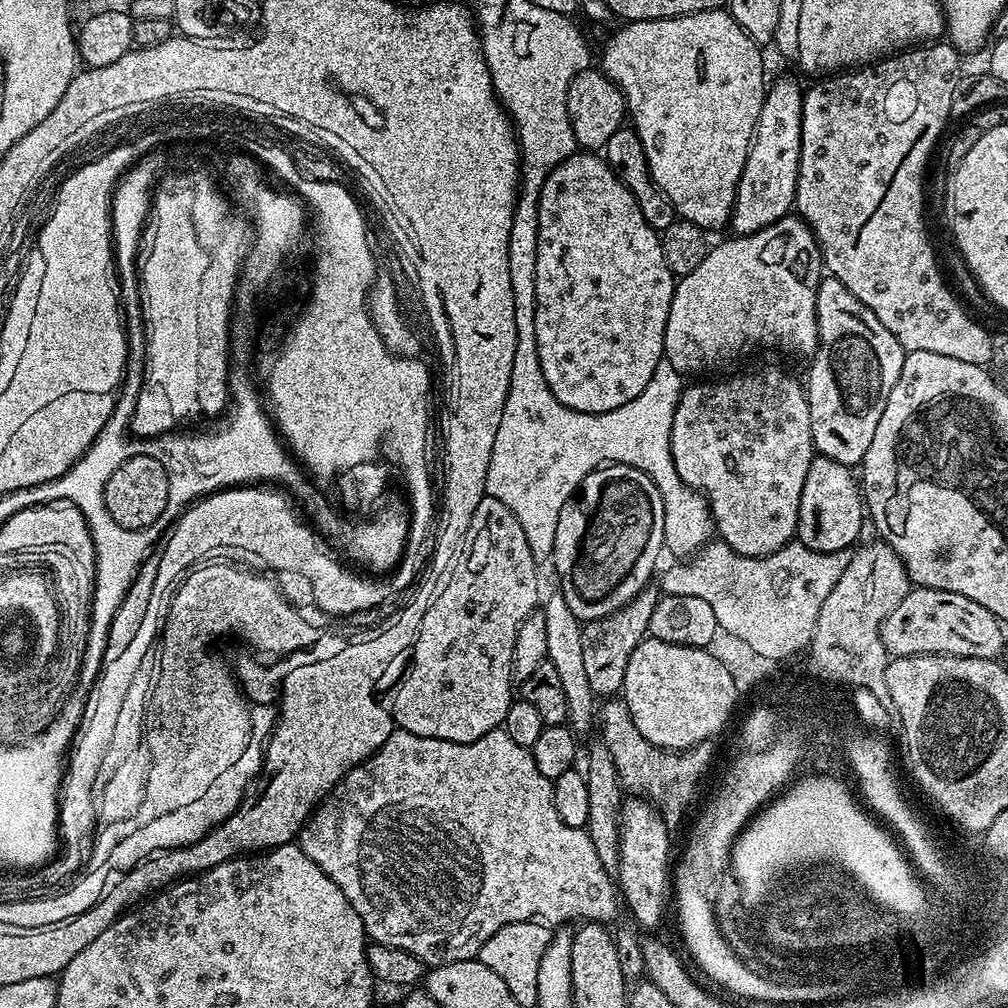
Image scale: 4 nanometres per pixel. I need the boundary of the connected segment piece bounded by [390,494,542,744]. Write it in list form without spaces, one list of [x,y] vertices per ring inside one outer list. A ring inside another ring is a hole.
[[[486,494],[482,502],[478,502],[474,518],[470,518],[462,555],[455,561],[446,583],[426,610],[426,618],[422,618],[416,643],[410,649],[412,665],[392,696],[392,722],[399,731],[465,744],[503,725],[506,710],[510,710],[514,699],[514,638],[518,634],[518,626],[522,626],[531,612],[537,611],[542,600],[536,568],[538,562],[534,554],[530,554],[530,546],[518,518],[514,518],[498,498]]]

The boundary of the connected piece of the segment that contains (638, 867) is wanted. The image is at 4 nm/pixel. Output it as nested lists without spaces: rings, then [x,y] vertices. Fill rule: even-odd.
[[[628,798],[620,807],[620,867],[618,891],[623,903],[632,911],[631,919],[641,929],[656,928],[664,920],[664,911],[670,908],[670,862],[668,866],[668,835],[670,829],[660,813],[643,798]]]

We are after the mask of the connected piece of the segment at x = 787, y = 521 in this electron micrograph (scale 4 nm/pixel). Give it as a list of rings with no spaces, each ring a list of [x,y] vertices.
[[[760,368],[757,372],[748,372],[745,376],[732,376],[729,380],[720,380],[717,384],[692,384],[679,393],[674,410],[674,426],[670,429],[671,446],[674,454],[674,466],[678,470],[678,478],[689,484],[696,492],[701,492],[712,512],[711,523],[720,531],[719,539],[728,544],[743,556],[769,556],[793,543],[798,522],[798,506],[802,498],[802,486],[806,482],[806,470],[810,470],[810,462],[814,455],[812,431],[810,430],[810,406],[805,389],[788,372],[780,368]]]

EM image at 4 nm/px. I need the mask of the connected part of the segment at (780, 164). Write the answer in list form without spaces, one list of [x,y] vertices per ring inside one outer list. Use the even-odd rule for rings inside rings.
[[[780,76],[771,81],[764,93],[762,110],[756,119],[756,128],[752,131],[752,145],[746,154],[746,166],[742,166],[742,178],[738,182],[736,201],[732,207],[730,221],[731,231],[737,236],[749,236],[793,211],[796,203],[796,187],[798,186],[798,166],[802,154],[802,106],[804,105],[805,89],[792,76]]]

